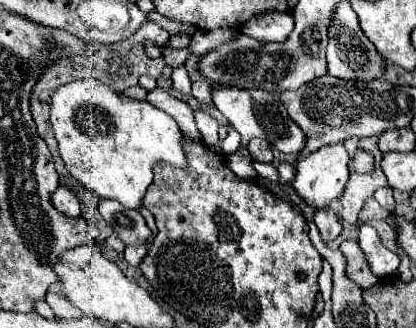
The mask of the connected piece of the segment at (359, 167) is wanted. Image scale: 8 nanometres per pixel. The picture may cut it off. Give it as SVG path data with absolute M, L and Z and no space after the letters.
M355 149L353 161L351 161L351 171L353 173L371 173L375 165L373 153L365 153L365 149Z

